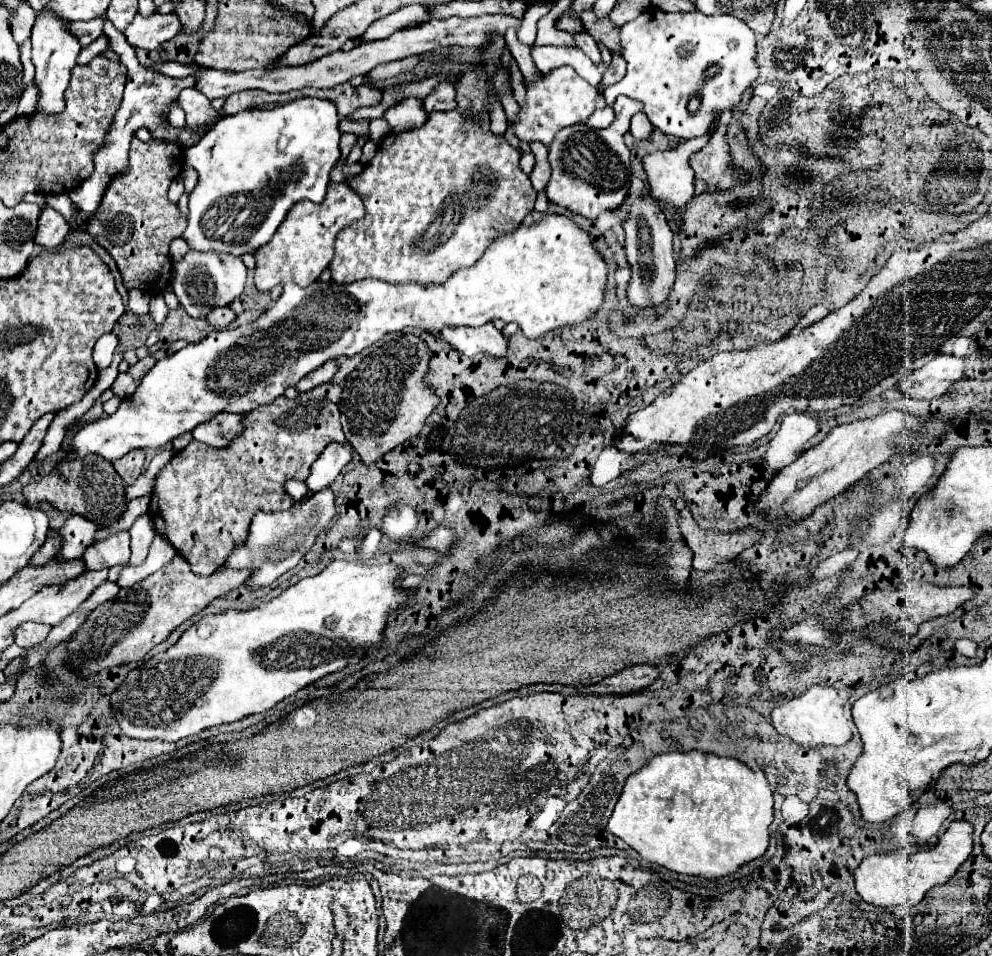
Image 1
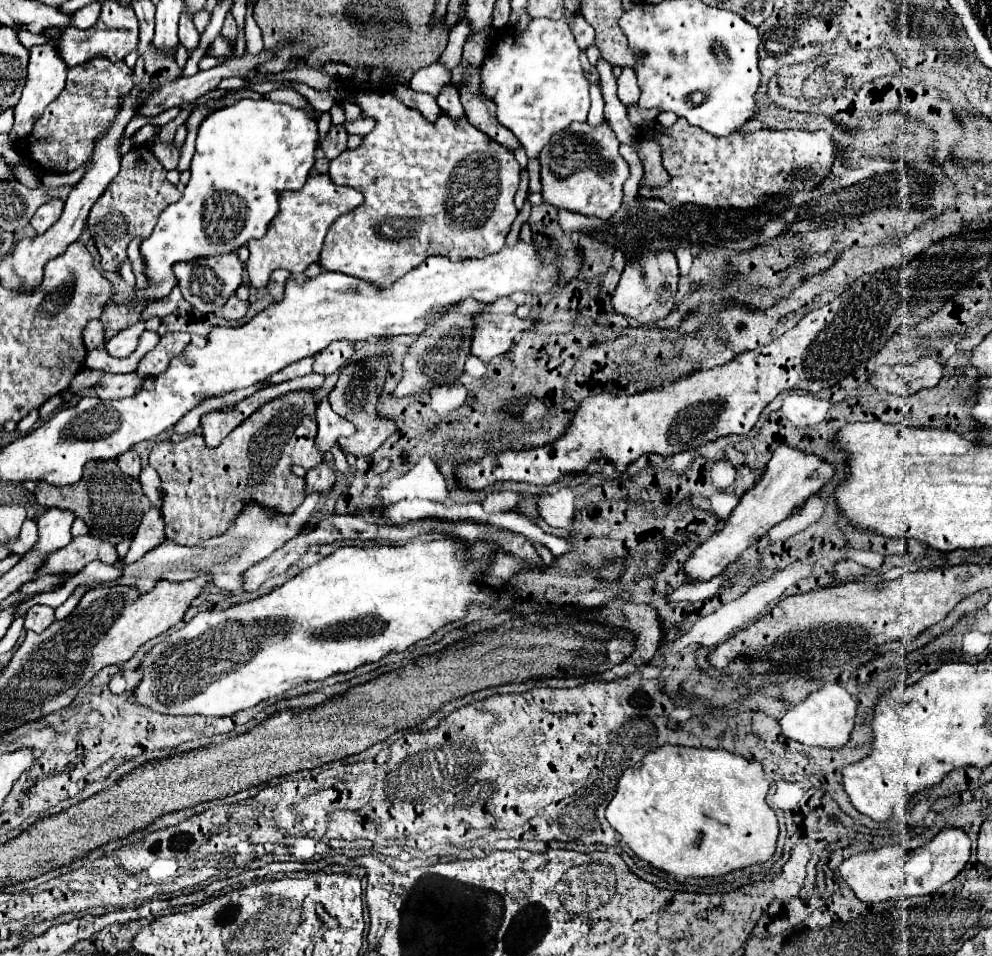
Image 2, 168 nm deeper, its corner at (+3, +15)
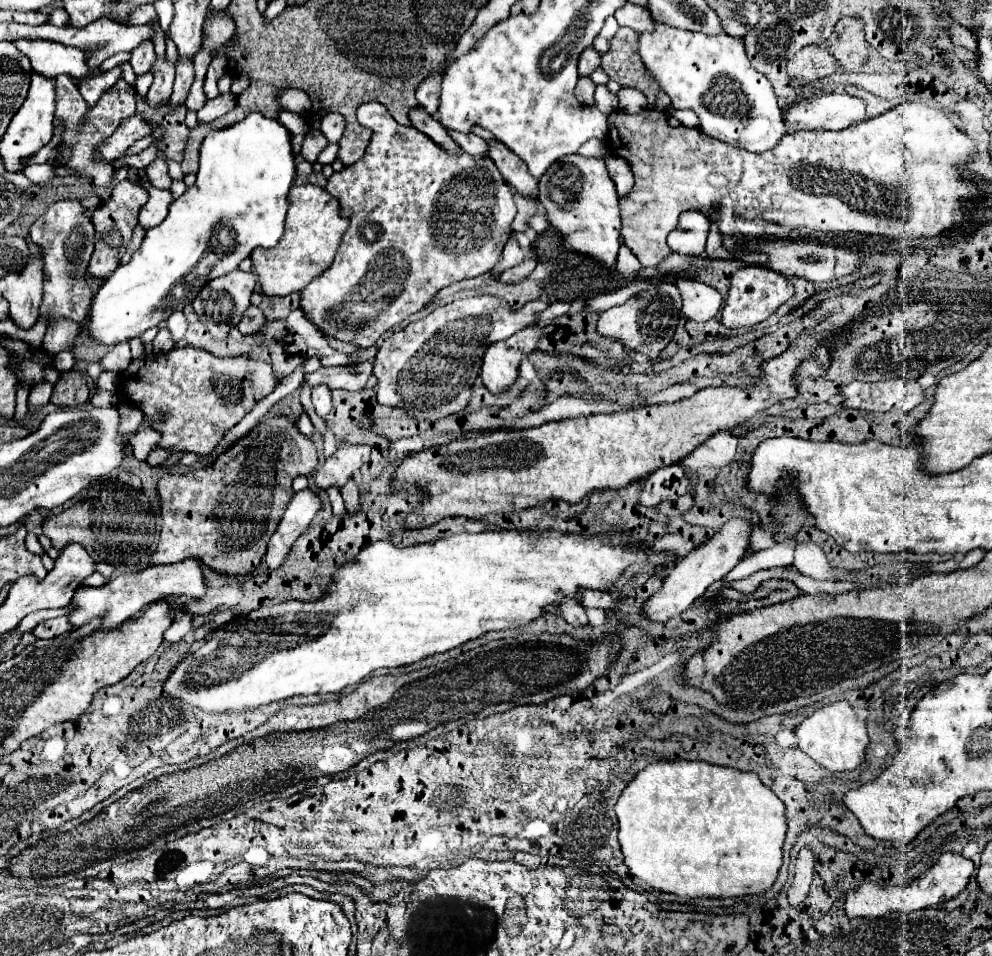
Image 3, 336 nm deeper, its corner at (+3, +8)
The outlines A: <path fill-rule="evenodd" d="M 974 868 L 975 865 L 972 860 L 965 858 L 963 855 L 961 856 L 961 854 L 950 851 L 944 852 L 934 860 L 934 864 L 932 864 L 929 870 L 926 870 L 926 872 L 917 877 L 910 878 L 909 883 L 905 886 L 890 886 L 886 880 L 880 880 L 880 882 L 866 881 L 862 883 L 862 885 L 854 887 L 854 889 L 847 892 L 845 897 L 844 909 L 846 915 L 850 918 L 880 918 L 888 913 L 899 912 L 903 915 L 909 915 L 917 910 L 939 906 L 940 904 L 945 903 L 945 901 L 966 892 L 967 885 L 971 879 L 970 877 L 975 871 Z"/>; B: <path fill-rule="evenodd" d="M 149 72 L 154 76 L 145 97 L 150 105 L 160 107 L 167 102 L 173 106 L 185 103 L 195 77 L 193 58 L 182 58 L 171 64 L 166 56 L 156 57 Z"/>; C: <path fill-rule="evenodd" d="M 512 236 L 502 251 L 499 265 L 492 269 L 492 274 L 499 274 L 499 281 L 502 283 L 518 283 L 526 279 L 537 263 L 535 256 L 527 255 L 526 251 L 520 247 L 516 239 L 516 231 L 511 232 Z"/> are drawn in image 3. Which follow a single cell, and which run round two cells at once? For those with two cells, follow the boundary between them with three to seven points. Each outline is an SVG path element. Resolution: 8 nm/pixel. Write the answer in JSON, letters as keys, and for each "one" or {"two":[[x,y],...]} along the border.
{"A":"one","B":{"two":[[175,64],[173,83],[169,101]]},"C":{"two":[[526,254],[517,264],[504,269],[500,273]]}}

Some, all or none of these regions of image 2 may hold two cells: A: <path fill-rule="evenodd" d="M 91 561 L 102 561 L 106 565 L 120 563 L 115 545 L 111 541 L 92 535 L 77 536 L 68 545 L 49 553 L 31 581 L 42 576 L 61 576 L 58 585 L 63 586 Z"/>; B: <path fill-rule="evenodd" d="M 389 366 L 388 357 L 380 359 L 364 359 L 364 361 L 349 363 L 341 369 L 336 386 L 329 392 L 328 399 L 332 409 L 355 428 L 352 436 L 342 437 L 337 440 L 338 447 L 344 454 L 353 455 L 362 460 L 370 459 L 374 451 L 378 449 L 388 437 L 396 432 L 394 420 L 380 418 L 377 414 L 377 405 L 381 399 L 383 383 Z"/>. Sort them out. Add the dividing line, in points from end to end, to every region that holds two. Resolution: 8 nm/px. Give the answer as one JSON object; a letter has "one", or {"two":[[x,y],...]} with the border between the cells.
{"A":"one","B":"one"}

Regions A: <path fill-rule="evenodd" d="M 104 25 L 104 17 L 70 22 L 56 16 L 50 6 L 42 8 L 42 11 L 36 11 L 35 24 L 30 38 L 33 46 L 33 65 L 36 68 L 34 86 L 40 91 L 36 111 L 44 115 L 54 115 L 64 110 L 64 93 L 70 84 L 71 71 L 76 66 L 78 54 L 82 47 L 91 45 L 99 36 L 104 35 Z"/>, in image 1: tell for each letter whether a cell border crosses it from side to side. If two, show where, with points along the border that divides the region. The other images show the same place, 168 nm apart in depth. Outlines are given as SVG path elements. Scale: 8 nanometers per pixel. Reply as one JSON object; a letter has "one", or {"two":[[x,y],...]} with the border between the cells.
{"A":{"two":[[70,22],[67,25],[67,29],[78,40],[81,47]]}}

